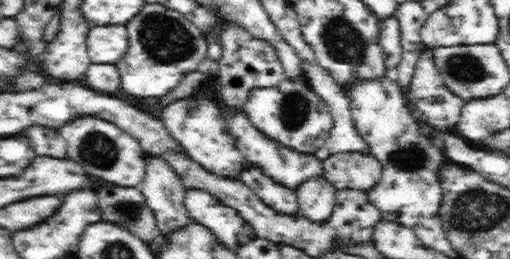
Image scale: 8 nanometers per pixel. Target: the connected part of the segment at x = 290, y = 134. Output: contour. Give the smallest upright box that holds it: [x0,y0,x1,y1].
[243,76,334,155]

